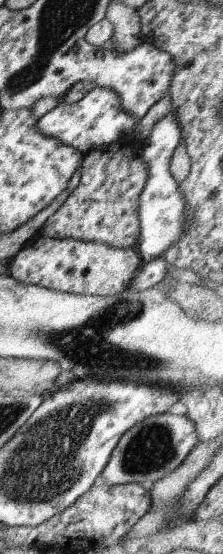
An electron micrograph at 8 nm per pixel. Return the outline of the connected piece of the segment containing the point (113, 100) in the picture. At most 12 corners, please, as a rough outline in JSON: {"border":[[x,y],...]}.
{"border":[[94,86],[36,121],[42,135],[85,155],[125,140],[138,119]]}

